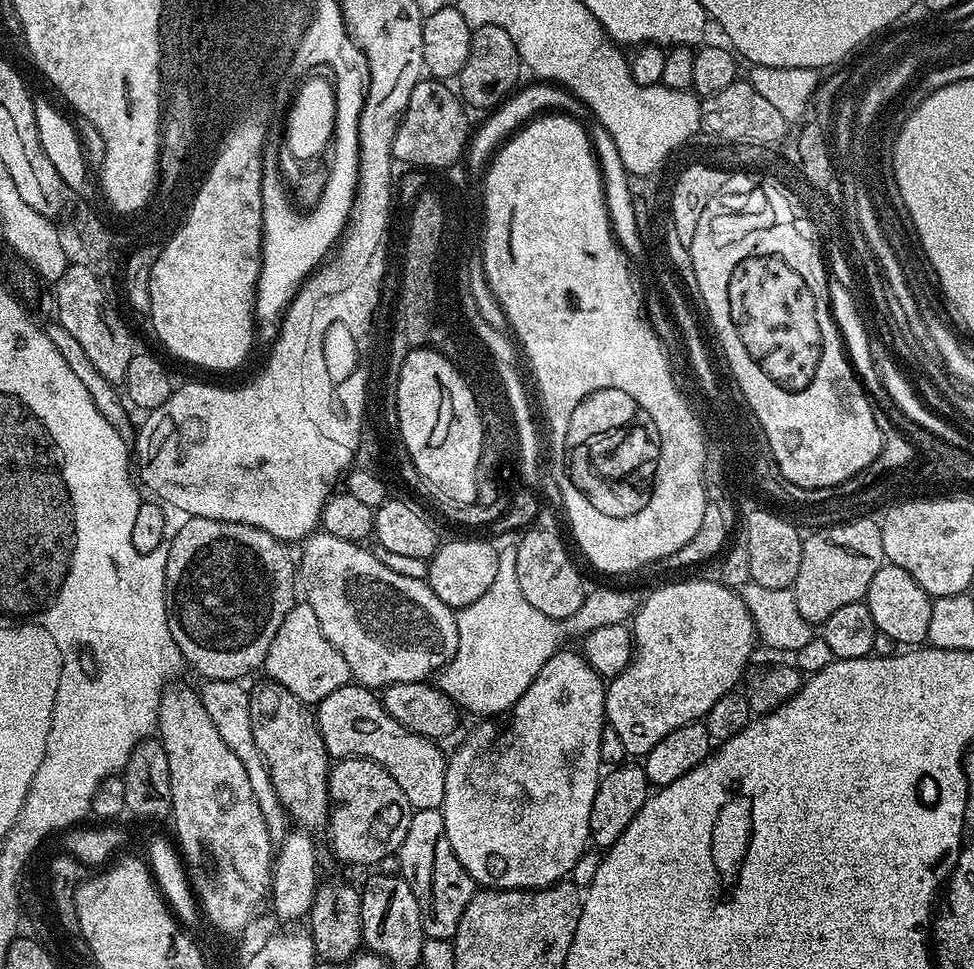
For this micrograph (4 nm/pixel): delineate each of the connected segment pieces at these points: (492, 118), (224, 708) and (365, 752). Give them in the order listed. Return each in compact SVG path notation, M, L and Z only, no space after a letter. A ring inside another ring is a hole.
M551 82L532 83L536 84L526 85L527 83L525 83L523 86L517 87L507 100L503 100L485 115L488 117L481 122L480 129L477 132L475 129L471 133L466 149L466 161L468 160L468 166L472 171L477 174L483 173L492 163L492 157L500 151L501 146L511 140L528 121L537 119L541 114L559 113L561 116L571 116L573 120L578 120L581 124L586 123L593 116L591 110L567 88L559 87Z
M209 680L199 689L200 700L204 704L206 714L210 714L210 722L218 726L218 734L222 734L222 742L238 754L238 762L246 766L246 774L250 778L250 787L254 789L254 798L258 798L258 806L262 814L270 822L285 819L286 813L278 794L274 790L274 782L268 773L268 763L262 758L258 746L254 742L254 730L250 722L250 702L248 701L250 692L243 683L234 680Z
M350 682L334 690L334 694L326 694L326 698L315 705L314 715L329 757L360 756L382 766L382 770L386 770L386 774L390 774L390 778L402 786L402 794L406 794L413 810L440 808L443 805L448 769L446 752L440 749L437 741L414 734L390 718L381 697L373 689Z

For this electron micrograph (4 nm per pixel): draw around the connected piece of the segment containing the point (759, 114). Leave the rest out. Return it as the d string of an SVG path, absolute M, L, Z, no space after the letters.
M737 79L736 83L726 86L726 90L718 90L711 98L700 105L700 126L716 140L725 140L725 145L753 144L754 146L776 146L790 128L789 121L774 110L767 98L762 98L758 90L749 84L747 79Z

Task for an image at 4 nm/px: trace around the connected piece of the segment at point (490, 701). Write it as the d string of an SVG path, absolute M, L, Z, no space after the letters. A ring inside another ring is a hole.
M501 547L499 554L498 575L490 590L486 590L478 602L456 612L458 650L434 680L437 688L463 707L465 704L470 711L477 712L480 718L496 718L492 716L513 708L518 698L526 694L530 682L534 682L545 662L561 651L564 635L583 638L600 626L631 621L638 607L637 597L620 588L596 588L585 595L582 606L574 615L567 616L562 622L552 620L522 598L515 547Z

